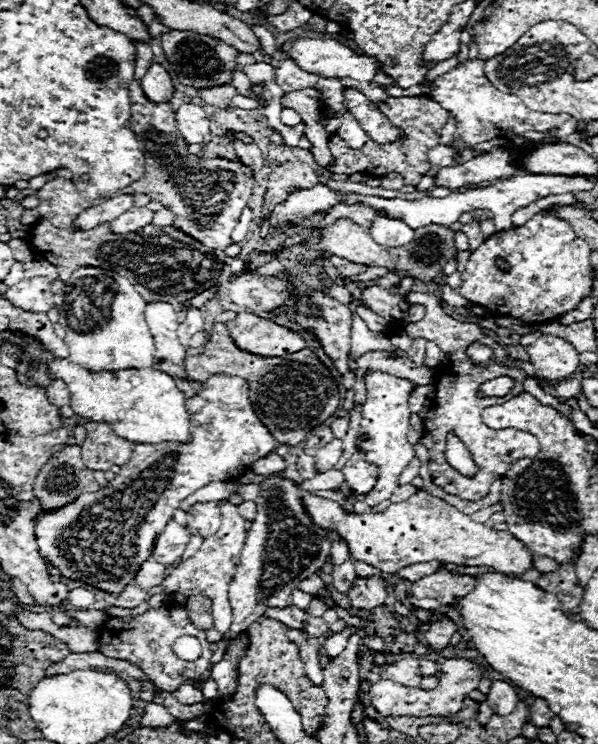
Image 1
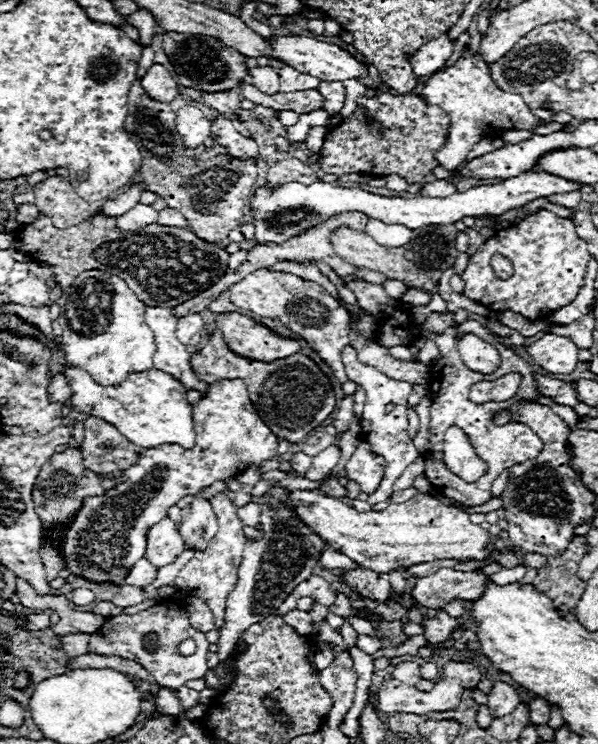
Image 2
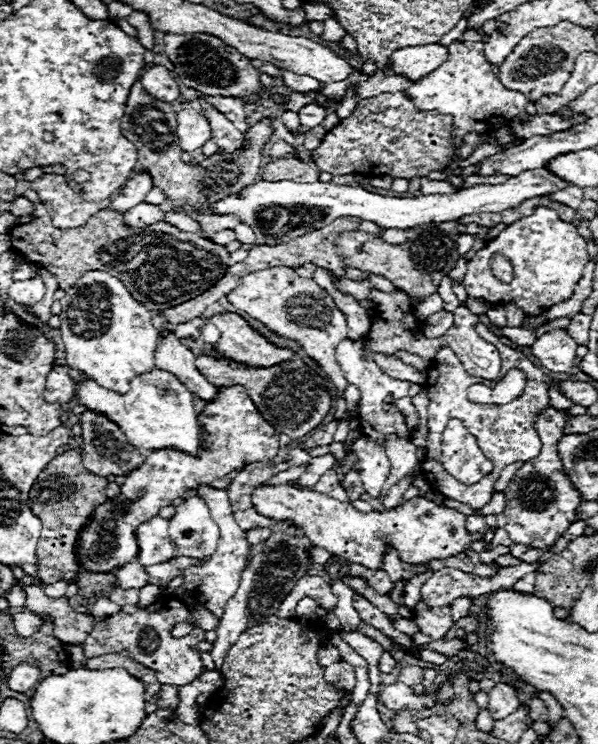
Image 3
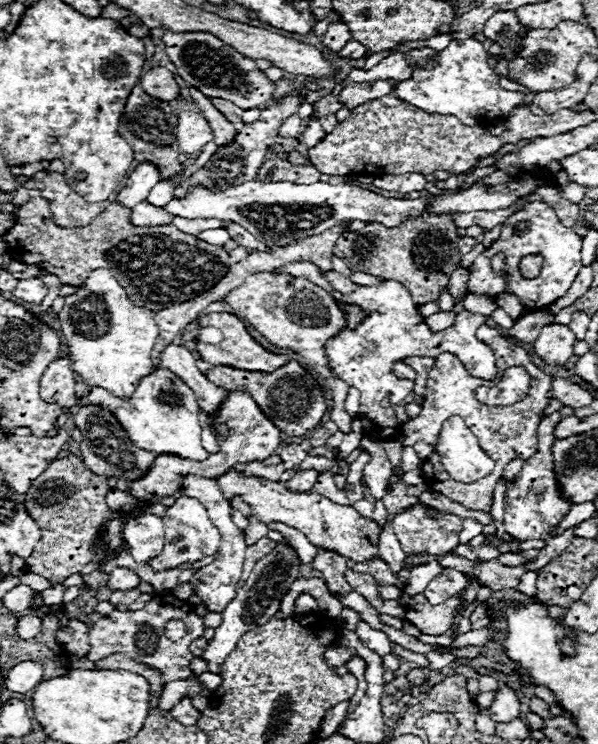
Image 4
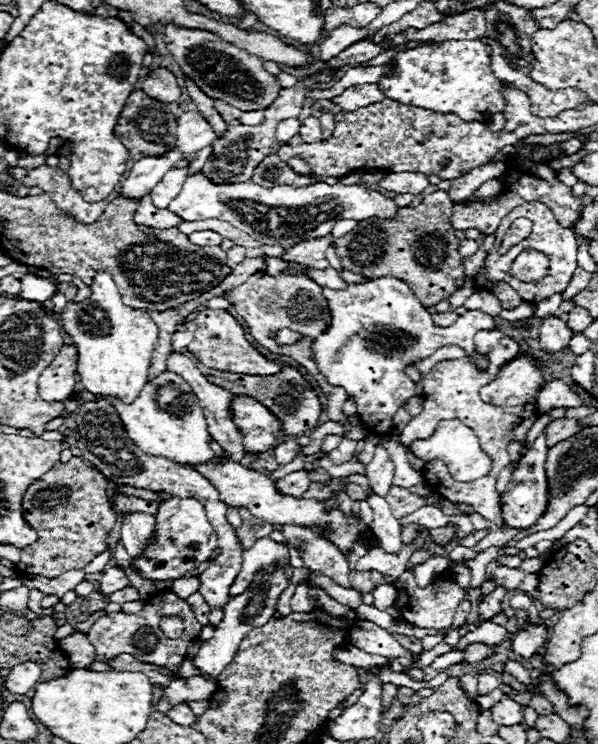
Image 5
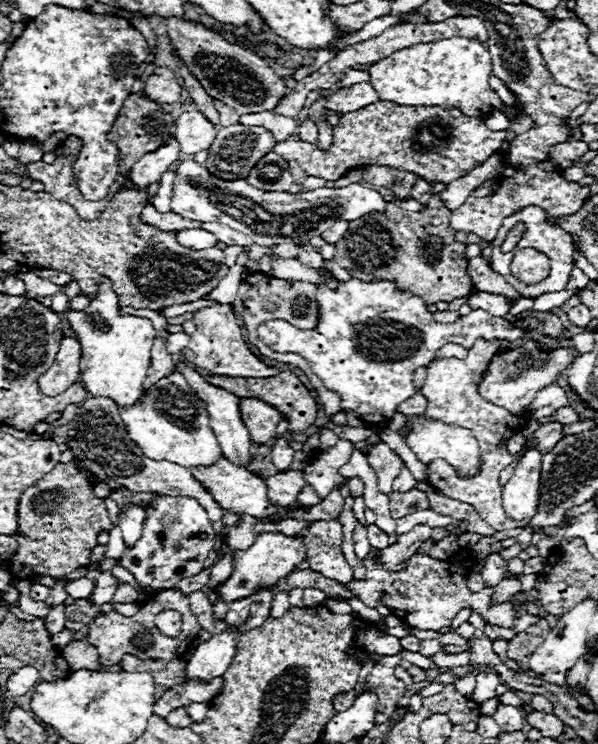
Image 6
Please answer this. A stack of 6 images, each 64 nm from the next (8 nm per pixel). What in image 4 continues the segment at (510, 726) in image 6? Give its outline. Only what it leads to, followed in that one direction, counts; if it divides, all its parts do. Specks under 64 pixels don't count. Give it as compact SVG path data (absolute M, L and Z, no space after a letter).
M500 688L496 694L496 700L490 706L490 714L492 714L492 720L496 722L510 722L522 716L522 706L510 688Z

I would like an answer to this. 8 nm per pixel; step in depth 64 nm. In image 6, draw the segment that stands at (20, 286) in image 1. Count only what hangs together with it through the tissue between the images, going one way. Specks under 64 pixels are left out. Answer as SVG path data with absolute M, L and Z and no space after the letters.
M33 270L26 273L18 272L16 277L24 280L26 296L30 296L30 298L34 298L34 296L52 296L52 294L56 294L60 290L60 286L52 284L50 280L42 280Z

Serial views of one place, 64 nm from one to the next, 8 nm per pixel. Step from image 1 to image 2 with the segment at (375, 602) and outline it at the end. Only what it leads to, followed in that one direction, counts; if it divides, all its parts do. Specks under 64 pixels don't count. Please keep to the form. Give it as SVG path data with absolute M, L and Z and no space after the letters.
M362 566L348 570L346 582L350 584L352 590L360 592L364 598L370 598L370 600L376 600L376 602L384 602L392 594L392 586L390 586L386 574L370 572Z

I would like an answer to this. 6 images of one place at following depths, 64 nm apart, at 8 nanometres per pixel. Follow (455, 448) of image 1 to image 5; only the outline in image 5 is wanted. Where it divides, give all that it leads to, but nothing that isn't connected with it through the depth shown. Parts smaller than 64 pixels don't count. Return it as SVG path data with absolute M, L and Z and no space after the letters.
M442 420L434 434L428 436L428 438L422 438L422 440L414 440L410 444L410 448L414 448L414 454L424 460L424 462L430 462L434 458L440 458L446 462L448 470L454 480L461 482L470 482L488 474L490 470L490 458L482 451L477 436L473 433L473 430L462 424L459 420Z

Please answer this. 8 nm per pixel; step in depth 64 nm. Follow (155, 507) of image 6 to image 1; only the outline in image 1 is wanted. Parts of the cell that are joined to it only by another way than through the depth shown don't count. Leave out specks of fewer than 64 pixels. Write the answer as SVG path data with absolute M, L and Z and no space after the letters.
M198 502L186 514L186 528L190 534L200 534L206 538L216 534L220 528L220 512L216 502Z

